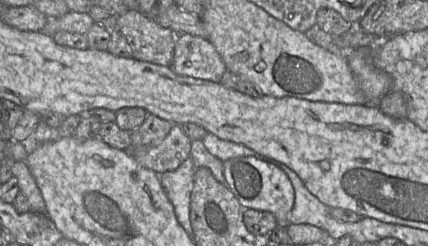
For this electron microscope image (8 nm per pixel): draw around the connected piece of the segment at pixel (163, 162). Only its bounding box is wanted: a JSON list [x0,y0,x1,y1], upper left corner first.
[129,124,192,174]

